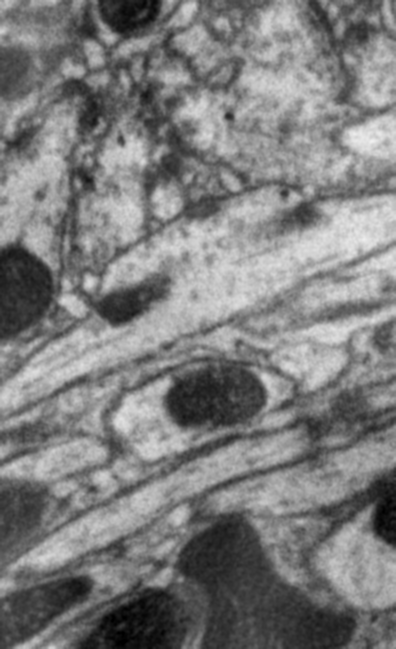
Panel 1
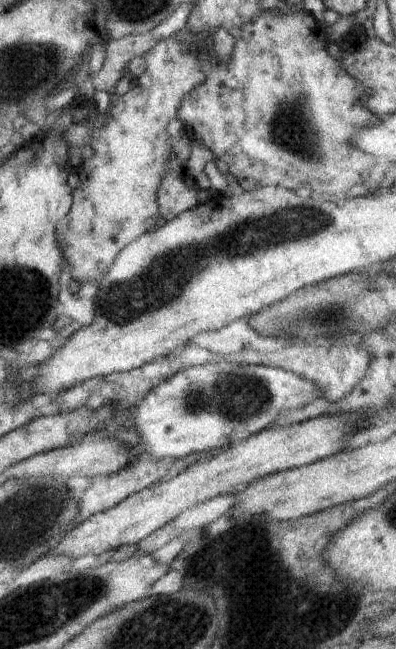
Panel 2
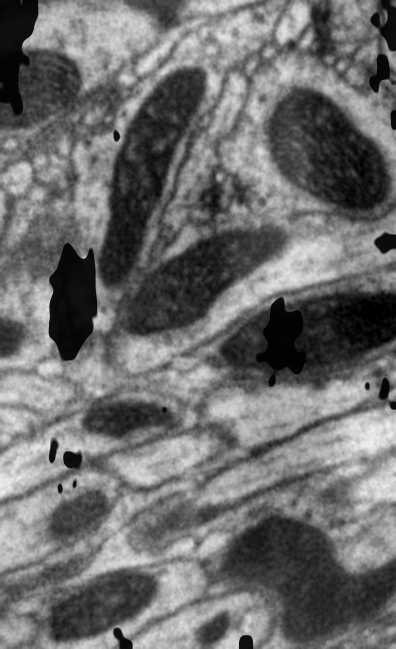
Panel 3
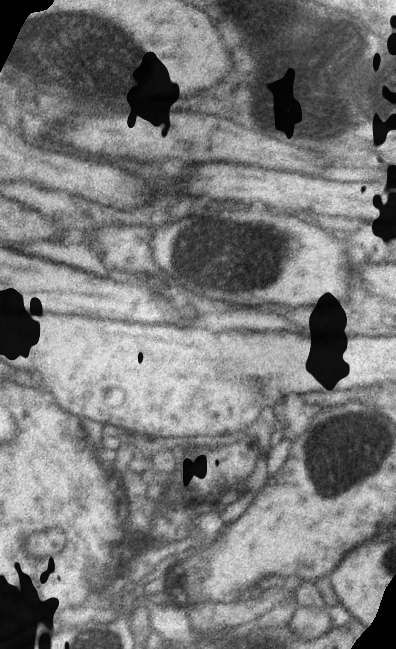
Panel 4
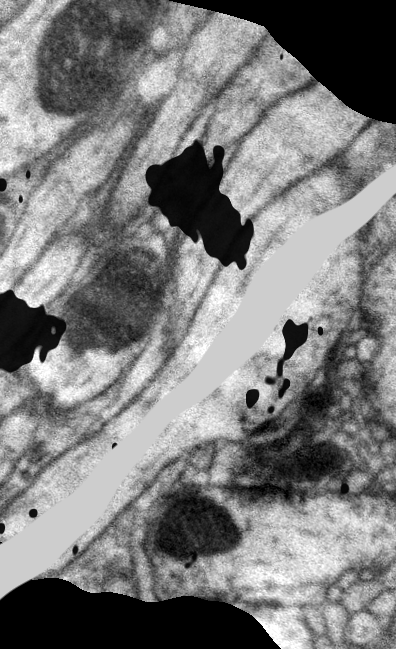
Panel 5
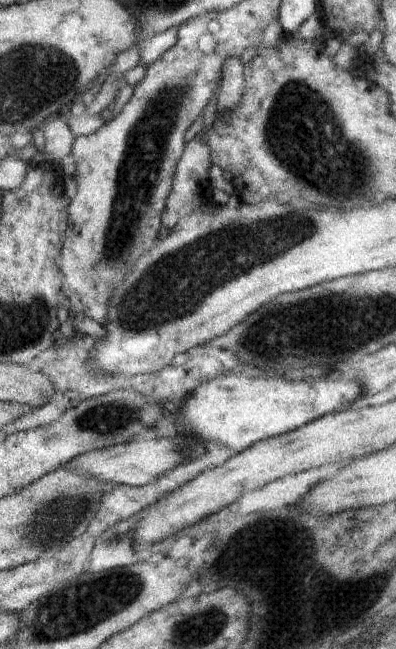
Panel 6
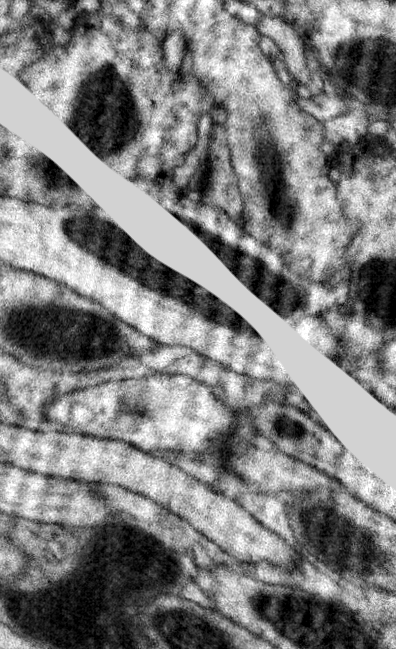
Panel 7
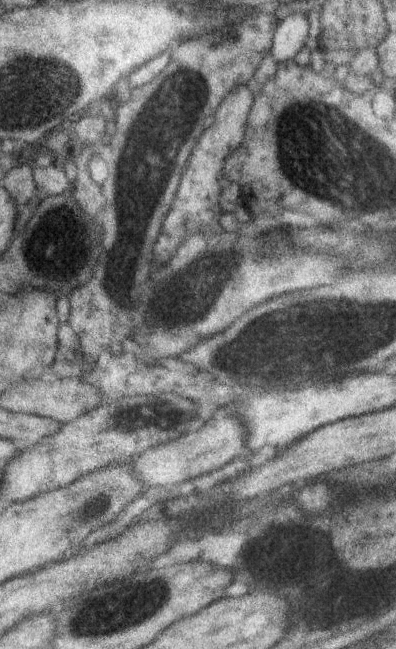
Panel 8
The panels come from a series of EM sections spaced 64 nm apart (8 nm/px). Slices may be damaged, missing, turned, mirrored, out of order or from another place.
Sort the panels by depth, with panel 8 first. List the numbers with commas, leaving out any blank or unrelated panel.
8, 3, 6, 7, 2, 1, 4, 5

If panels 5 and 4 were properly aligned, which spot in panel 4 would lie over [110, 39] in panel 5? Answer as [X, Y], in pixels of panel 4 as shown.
[61, 67]

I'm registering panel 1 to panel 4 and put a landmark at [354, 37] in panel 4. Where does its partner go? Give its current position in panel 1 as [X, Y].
[206, 645]

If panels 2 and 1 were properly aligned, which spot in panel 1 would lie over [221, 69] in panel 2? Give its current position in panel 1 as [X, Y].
[227, 70]

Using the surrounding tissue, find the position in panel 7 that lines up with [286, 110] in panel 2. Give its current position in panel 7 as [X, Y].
[116, 101]

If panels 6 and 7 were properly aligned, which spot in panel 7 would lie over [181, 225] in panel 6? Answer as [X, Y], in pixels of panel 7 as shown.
[221, 222]

